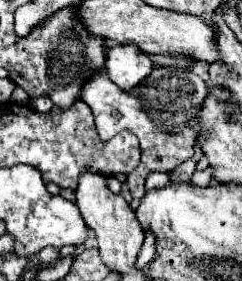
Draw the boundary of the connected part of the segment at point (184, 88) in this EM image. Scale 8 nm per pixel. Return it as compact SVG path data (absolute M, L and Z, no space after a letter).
M157 67L151 71L151 75L147 79L143 79L143 83L139 83L137 87L123 91L119 89L115 83L111 83L111 79L107 77L105 71L99 71L95 75L89 77L89 81L83 85L81 89L81 101L87 103L93 111L95 117L95 127L97 133L103 142L115 137L119 131L131 131L133 135L137 135L139 145L141 145L141 163L135 171L131 171L127 175L127 185L129 191L133 195L133 199L141 199L143 191L145 191L145 179L151 171L163 171L163 173L171 173L179 163L187 161L193 157L193 143L195 143L195 115L199 115L199 107L203 105L203 99L207 95L207 85L203 79L199 79L195 73L191 71L175 71L171 67Z

